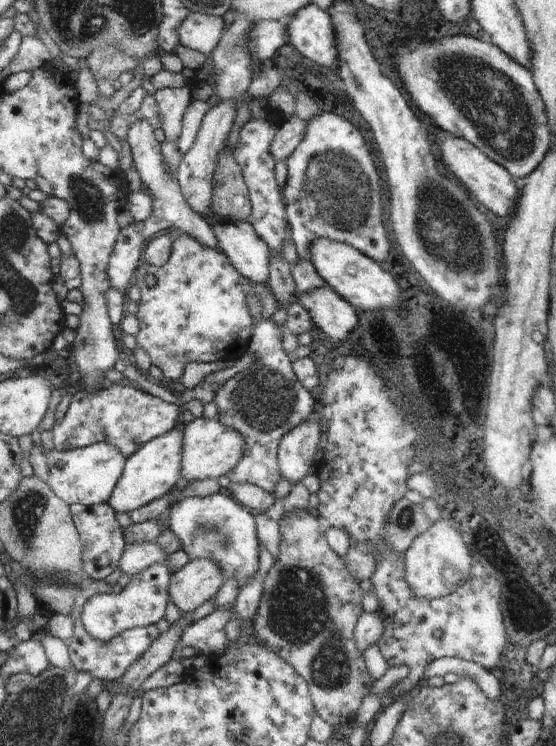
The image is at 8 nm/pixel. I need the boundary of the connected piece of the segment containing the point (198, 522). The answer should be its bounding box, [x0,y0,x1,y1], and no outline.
[169,491,260,588]

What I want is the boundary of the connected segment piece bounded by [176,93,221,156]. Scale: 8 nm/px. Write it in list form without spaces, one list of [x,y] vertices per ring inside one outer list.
[[[214,94],[206,101],[196,99],[189,104],[183,114],[181,136],[176,141],[180,154],[184,156],[194,145],[195,137],[201,121],[207,112],[221,102],[221,98]]]

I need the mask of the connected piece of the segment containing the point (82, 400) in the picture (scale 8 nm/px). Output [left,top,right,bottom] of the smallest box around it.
[51,383,181,458]

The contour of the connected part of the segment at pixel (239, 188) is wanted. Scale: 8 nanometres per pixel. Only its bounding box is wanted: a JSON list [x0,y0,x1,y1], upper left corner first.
[211,146,251,222]

